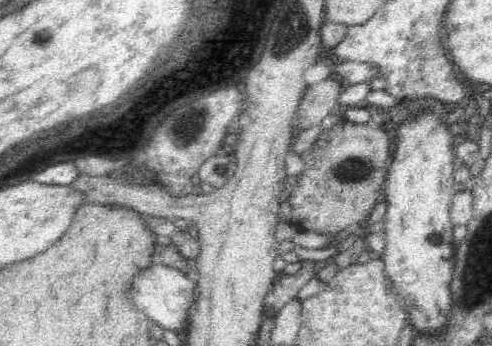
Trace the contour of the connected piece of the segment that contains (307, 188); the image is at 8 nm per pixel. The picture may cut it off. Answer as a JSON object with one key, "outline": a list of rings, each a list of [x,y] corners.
{"outline":[[[339,120],[332,128],[301,154],[304,170],[298,185],[292,188],[289,197],[292,206],[290,224],[299,230],[310,230],[318,234],[340,235],[344,229],[362,223],[369,217],[375,205],[385,197],[385,179],[388,178],[389,141],[385,130],[370,123],[355,123]]]}

